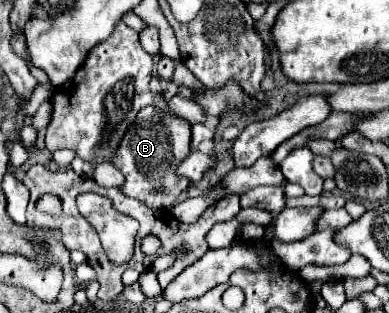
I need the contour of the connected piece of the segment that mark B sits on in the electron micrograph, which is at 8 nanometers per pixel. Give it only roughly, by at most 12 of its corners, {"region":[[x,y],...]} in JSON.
{"region":[[142,108],[112,164],[120,192],[170,210],[190,180],[186,120]]}

